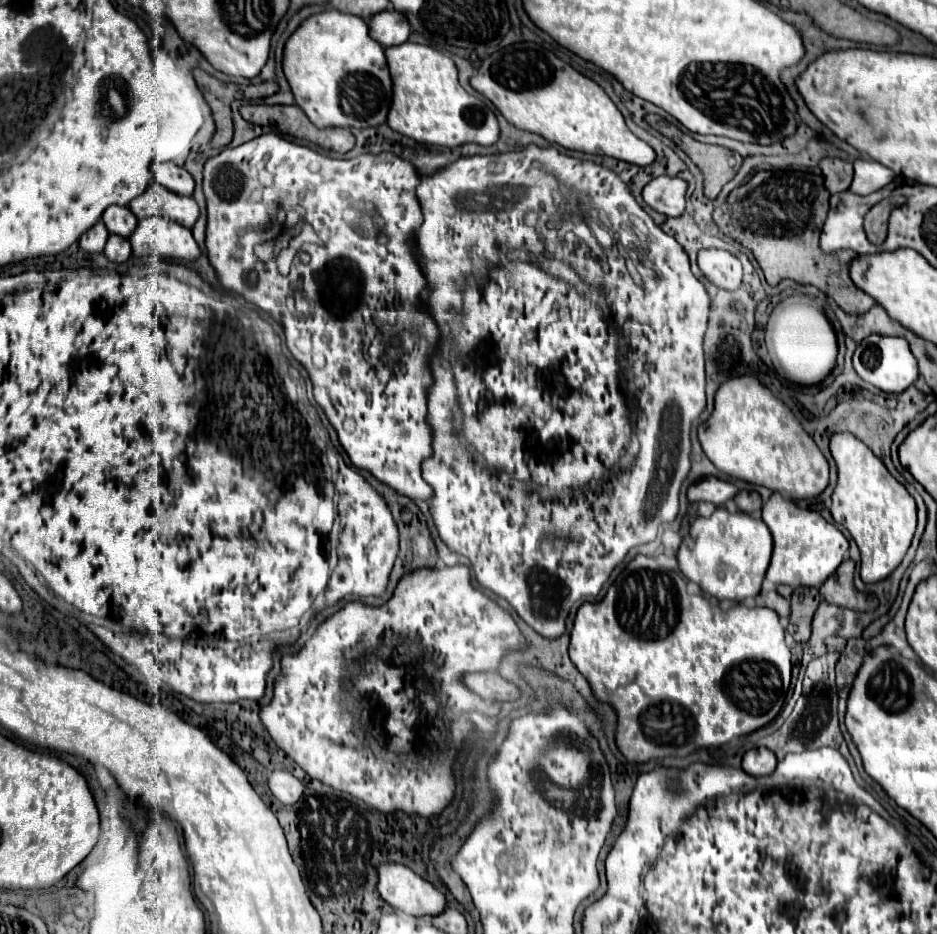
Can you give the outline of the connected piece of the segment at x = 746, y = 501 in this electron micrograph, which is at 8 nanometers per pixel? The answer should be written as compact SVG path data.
M740 490L740 492L734 496L734 502L736 502L736 506L738 506L742 512L746 512L746 514L752 514L752 516L758 516L758 514L760 514L762 500L760 500L760 494L758 494L758 492Z

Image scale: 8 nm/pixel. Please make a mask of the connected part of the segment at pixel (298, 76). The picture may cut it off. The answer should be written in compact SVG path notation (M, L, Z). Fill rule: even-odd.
M324 10L306 18L288 38L288 46L284 48L286 80L292 88L296 104L318 128L366 128L386 122L392 104L392 78L388 72L384 48L368 32L368 24L362 18L338 10Z

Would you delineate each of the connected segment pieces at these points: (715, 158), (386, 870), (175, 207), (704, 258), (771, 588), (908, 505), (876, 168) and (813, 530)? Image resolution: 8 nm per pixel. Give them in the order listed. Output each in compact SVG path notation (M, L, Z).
M670 128L670 138L688 154L688 158L702 170L704 174L704 194L710 200L716 200L722 186L730 182L742 166L742 156L722 148L722 146L708 146L696 142L692 136L680 132L678 128Z
M380 864L376 888L392 908L410 916L436 916L446 908L444 894L402 864Z
M152 182L148 190L138 198L134 198L128 206L136 214L136 218L148 218L160 214L170 220L176 220L186 228L192 228L200 216L200 208L192 196L178 196L162 188L162 184L158 182Z
M728 250L698 252L698 266L704 276L724 290L738 290L742 284L742 264Z
M766 582L762 586L762 592L756 596L756 606L766 606L766 608L772 608L774 612L778 612L780 620L786 624L788 622L788 616L790 616L790 602L786 598L782 598L778 592L776 592L776 586Z
M842 432L830 440L830 452L838 466L838 484L832 494L832 518L844 526L862 554L860 578L866 584L888 578L902 562L914 530L916 530L916 502L908 490L886 470L884 462L856 436Z
M856 158L854 160L854 182L850 186L850 192L856 192L860 196L872 194L880 188L884 188L886 184L890 184L894 180L894 172L890 172L890 168L876 164L874 160L862 160Z
M774 492L770 500L764 504L762 520L766 522L774 538L772 562L766 572L766 580L774 584L788 584L792 588L820 588L848 554L848 540L834 524L826 522L818 512L798 508L792 500L784 498L778 492Z

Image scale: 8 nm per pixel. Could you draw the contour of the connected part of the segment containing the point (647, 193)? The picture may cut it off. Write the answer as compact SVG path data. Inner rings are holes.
M658 176L642 190L642 198L656 212L678 218L686 210L686 192L688 184L682 178Z

